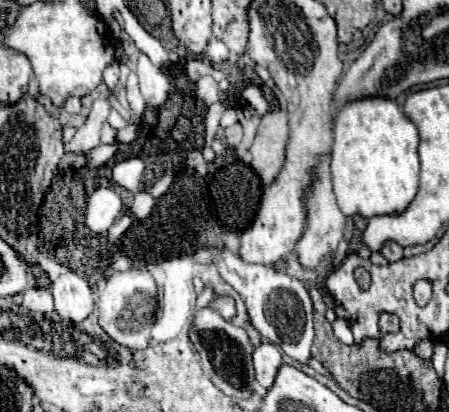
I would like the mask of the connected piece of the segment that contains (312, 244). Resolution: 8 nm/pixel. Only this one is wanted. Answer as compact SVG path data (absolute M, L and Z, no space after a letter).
M322 158L318 170L316 170L316 180L306 196L306 210L308 210L308 226L302 234L302 238L298 240L294 254L300 258L300 264L306 268L316 268L318 262L322 258L328 258L336 252L338 242L342 240L342 232L344 232L344 216L336 204L336 196L332 192L332 182L330 182L330 158Z

